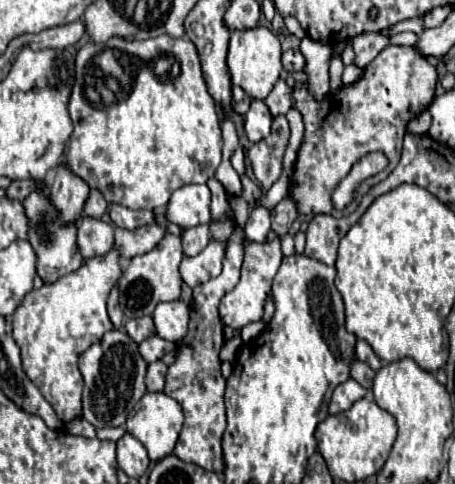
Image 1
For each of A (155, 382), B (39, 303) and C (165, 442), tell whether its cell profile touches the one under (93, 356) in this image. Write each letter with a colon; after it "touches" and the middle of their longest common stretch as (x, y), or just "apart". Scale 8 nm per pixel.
A: touches (145, 377)
B: touches (80, 370)
C: touches (132, 408)

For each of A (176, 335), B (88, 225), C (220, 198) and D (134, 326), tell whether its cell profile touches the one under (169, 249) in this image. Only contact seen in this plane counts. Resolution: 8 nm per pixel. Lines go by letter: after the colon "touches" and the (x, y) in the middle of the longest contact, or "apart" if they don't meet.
A: touches (164, 301)
B: apart
C: apart
D: touches (138, 317)

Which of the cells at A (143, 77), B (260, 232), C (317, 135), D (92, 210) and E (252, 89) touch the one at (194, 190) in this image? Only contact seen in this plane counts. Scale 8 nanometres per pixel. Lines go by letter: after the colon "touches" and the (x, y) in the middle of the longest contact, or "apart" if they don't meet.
A: touches (178, 188)
B: apart
C: apart
D: apart
E: apart

